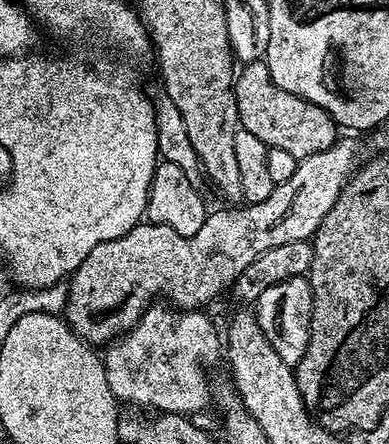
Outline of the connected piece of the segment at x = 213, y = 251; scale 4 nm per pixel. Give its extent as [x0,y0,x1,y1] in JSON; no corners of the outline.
[65,138,361,346]

